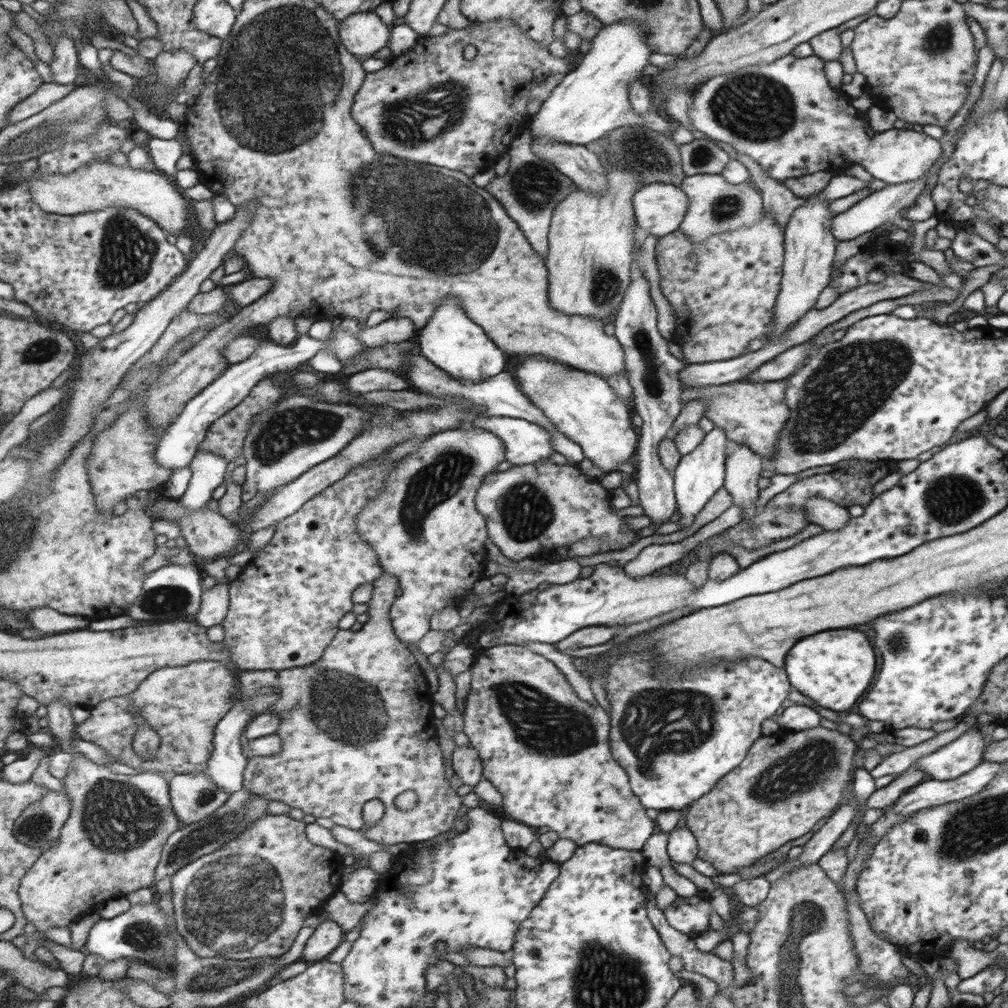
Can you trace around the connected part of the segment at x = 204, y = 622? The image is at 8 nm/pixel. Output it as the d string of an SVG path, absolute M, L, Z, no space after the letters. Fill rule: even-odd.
M217 584L206 589L203 606L195 617L195 621L206 629L222 625L228 618L232 608L232 584Z

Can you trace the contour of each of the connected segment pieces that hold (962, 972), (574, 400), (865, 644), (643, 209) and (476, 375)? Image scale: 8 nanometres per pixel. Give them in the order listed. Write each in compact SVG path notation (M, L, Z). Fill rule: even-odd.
M955 940L950 946L947 958L953 958L957 964L957 975L962 978L970 978L984 970L988 965L994 964L994 952L974 949L970 942Z
M542 355L524 356L511 370L521 391L557 429L582 447L586 458L609 472L618 470L618 464L636 456L638 434L632 428L630 412L623 399L611 389L601 376L586 371L566 368L566 365L542 358Z
M828 630L804 638L792 658L788 658L788 674L792 674L792 686L806 694L822 708L836 712L850 710L868 690L876 674L876 658L868 638L858 630Z
M663 182L644 185L634 196L640 228L660 238L680 227L688 205L688 197L680 187Z
M448 297L436 308L434 316L416 332L415 338L418 352L455 379L486 381L487 378L498 376L502 366L506 366L502 360L504 352L496 348L497 344L492 342L487 331L467 314L454 297Z

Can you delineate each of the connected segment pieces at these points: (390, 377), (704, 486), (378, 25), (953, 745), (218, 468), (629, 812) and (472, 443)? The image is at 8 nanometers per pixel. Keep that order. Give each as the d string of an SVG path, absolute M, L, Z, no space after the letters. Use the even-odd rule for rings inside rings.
M366 369L348 379L347 389L352 394L375 393L380 390L401 391L413 388L404 376L384 369Z
M716 426L703 436L702 442L690 454L684 455L672 473L674 477L675 499L677 500L677 513L675 520L687 528L692 524L694 517L712 495L723 487L725 481L725 460L732 447L724 431Z
M374 11L353 14L341 21L341 34L352 54L372 57L391 40L390 28Z
M977 722L961 737L917 761L927 779L952 780L965 775L983 761L984 737Z
M199 451L192 461L194 471L189 489L181 498L181 502L187 510L206 508L212 500L216 488L220 488L226 482L229 460L216 451Z
M499 644L484 649L484 654L475 659L471 666L472 681L470 692L466 698L466 710L463 713L463 731L468 736L472 747L480 753L484 765L484 776L502 794L502 808L507 813L506 818L518 821L531 827L548 826L549 830L558 833L559 839L570 839L576 845L588 845L589 843L602 843L617 849L640 851L654 834L654 822L646 818L644 805L632 790L630 790L629 776L627 772L612 758L609 745L610 717L604 708L592 706L590 702L584 702L579 698L578 692L570 683L566 675L555 665L551 659L528 650L523 645Z
M480 427L446 430L425 438L418 450L408 454L400 466L387 478L386 489L358 516L360 537L378 551L383 573L398 579L402 589L389 610L392 627L409 648L416 650L423 638L431 633L431 618L442 609L456 604L454 596L444 596L444 590L456 596L471 597L473 586L482 579L486 548L486 519L476 512L474 496L483 478L494 473L506 457L504 441L496 434Z

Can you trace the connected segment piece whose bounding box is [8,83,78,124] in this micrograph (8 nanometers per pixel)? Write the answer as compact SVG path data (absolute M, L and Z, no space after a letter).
M45 83L31 98L25 99L24 103L20 103L20 106L12 111L8 124L16 124L27 118L32 118L35 114L41 114L56 102L70 95L77 85L77 83L72 85Z

